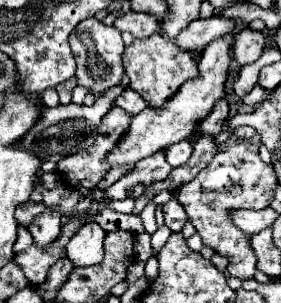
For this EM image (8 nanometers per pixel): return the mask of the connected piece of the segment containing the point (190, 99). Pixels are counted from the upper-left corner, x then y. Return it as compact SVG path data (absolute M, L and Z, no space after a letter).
M234 34L224 36L214 40L212 44L208 44L200 56L198 62L198 78L196 80L188 80L180 86L180 92L176 92L176 96L172 96L168 102L164 102L160 108L152 108L146 106L138 116L134 116L130 130L122 136L120 144L106 156L110 166L116 164L134 164L154 152L160 152L164 148L168 148L170 144L176 144L178 140L186 140L192 136L192 132L196 130L196 126L212 112L214 104L218 100L222 100L224 94L224 82L228 76L228 66L230 66L230 46L234 42Z

